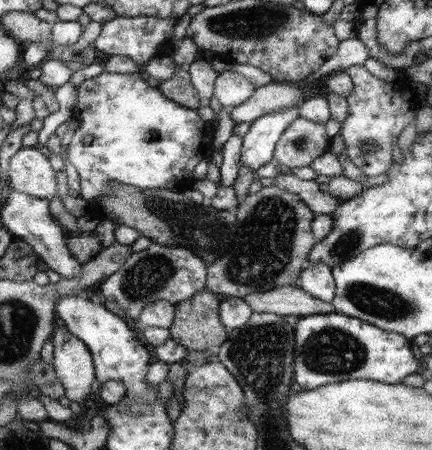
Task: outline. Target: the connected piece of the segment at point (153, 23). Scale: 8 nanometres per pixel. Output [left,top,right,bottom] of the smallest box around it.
[93,16,175,73]

